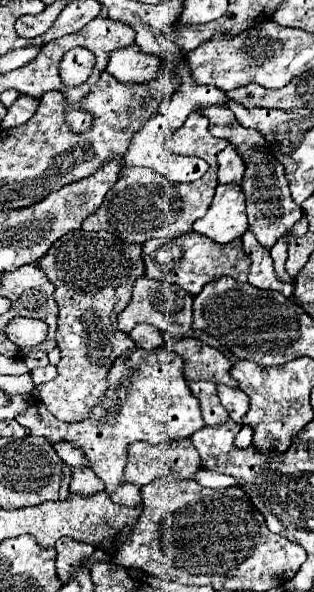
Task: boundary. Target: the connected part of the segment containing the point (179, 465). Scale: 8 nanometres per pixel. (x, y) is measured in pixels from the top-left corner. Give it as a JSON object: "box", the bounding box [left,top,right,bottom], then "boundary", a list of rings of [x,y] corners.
{"box":[123,439,201,487],"boundary":[[[175,439],[169,443],[151,445],[145,441],[135,441],[127,447],[127,467],[123,473],[123,483],[133,483],[137,487],[143,487],[151,483],[153,479],[165,477],[167,473],[175,473],[179,479],[191,479],[201,467],[201,457],[197,449],[193,447],[191,439]]]}

